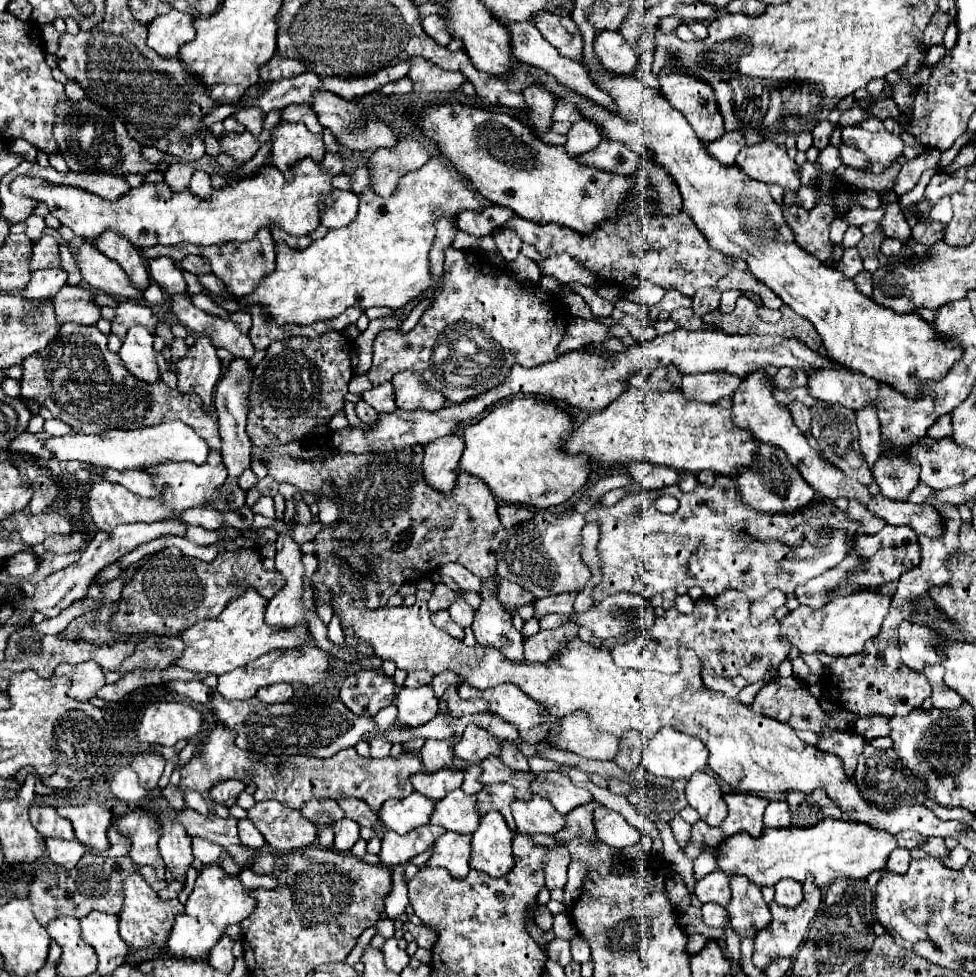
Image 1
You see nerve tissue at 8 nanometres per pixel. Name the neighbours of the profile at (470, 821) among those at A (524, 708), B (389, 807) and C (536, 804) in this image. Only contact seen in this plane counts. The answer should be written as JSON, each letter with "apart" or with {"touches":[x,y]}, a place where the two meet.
{"A":"apart","B":{"touches":[431,812]},"C":"apart"}

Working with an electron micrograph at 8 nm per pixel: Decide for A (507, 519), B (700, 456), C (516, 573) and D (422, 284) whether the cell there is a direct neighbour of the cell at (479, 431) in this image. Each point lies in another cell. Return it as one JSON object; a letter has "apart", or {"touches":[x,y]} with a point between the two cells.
{"A":{"touches":[519,505]},"B":{"touches":[574,453]},"C":{"touches":[543,509]},"D":"apart"}

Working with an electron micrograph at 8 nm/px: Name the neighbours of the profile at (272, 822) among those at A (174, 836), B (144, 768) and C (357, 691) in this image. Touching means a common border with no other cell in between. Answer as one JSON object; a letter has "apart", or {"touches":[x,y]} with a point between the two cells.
{"A":"apart","B":"apart","C":"apart"}

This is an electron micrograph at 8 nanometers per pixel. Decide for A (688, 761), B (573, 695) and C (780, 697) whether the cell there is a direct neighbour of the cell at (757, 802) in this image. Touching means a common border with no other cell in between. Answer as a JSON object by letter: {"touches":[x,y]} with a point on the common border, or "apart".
{"A":"apart","B":{"touches":[746,791]},"C":"apart"}

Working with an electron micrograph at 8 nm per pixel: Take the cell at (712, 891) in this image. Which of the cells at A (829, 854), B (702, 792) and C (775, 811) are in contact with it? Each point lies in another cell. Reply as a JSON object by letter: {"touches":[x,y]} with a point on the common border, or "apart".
{"A":{"touches":[723,871]},"B":"apart","C":"apart"}

